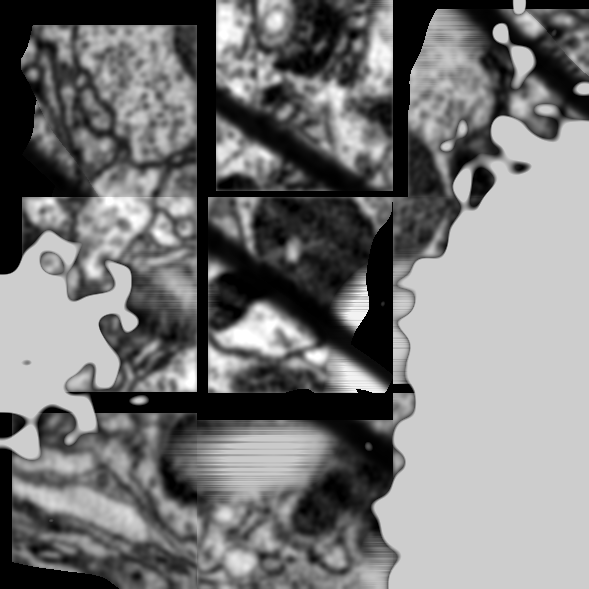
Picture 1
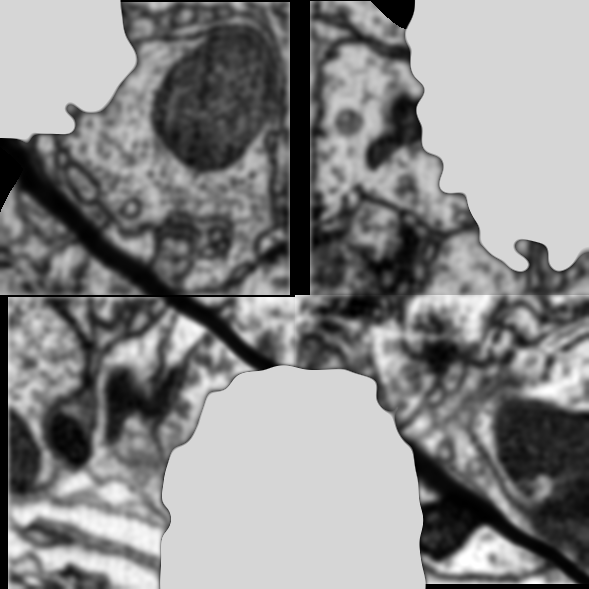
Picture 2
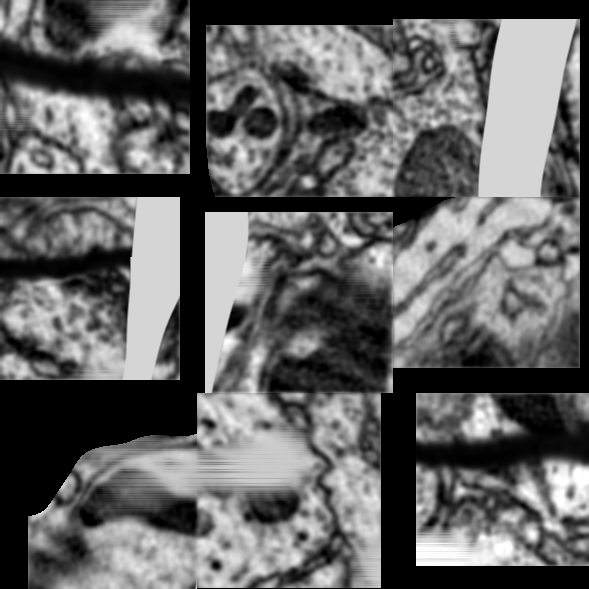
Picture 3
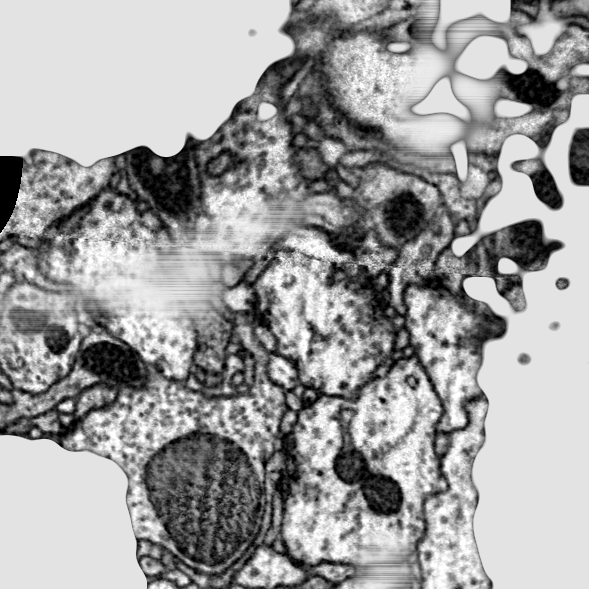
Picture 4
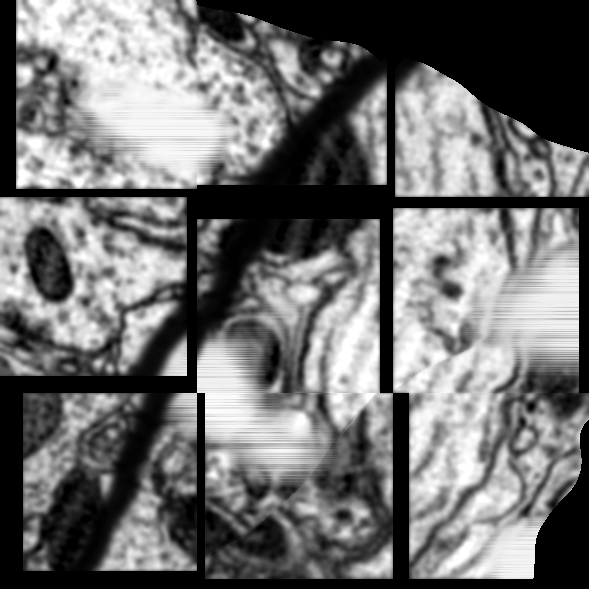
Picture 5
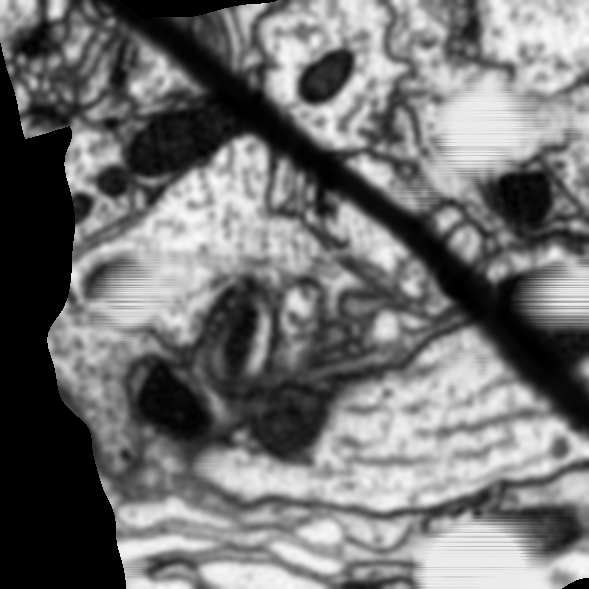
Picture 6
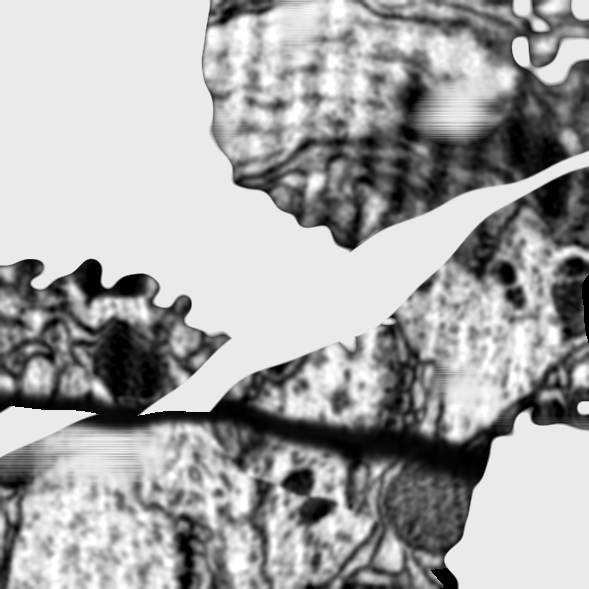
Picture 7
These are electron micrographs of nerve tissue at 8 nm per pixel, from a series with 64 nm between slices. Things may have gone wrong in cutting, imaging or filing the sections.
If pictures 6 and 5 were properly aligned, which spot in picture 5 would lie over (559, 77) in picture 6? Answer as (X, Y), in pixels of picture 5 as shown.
(190, 84)

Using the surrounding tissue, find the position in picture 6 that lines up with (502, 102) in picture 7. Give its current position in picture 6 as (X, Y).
(202, 446)

